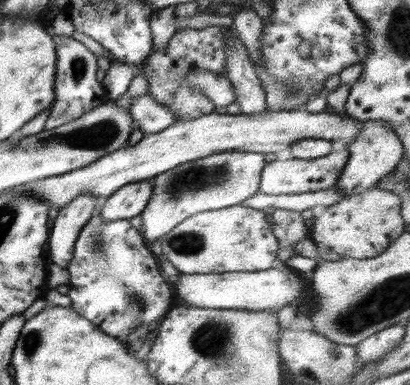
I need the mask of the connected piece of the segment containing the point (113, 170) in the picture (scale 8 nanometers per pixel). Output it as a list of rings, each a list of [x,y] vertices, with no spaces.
[[[304,109],[294,111],[278,111],[278,113],[265,112],[261,115],[219,115],[218,113],[208,113],[202,115],[197,119],[179,120],[177,123],[169,125],[166,129],[158,133],[139,132],[129,145],[126,145],[112,153],[107,153],[89,163],[88,166],[80,169],[70,171],[62,176],[55,176],[54,178],[45,178],[28,183],[22,187],[22,192],[30,192],[32,196],[38,196],[42,200],[48,200],[50,207],[62,208],[80,194],[92,194],[96,197],[108,197],[114,192],[118,191],[120,187],[128,183],[142,182],[151,180],[157,177],[163,171],[171,170],[172,168],[186,162],[194,161],[209,155],[214,155],[218,152],[254,152],[274,155],[278,151],[290,149],[294,142],[304,138],[320,138],[328,141],[344,141],[350,144],[354,142],[356,134],[360,132],[359,121],[350,117],[341,117],[337,114],[329,113],[309,113]]]

